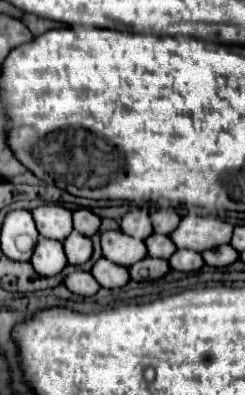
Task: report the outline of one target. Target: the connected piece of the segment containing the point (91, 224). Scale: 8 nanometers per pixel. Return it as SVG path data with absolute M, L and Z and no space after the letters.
M88 209L72 211L72 221L74 221L74 229L86 237L92 237L100 227L100 217Z

